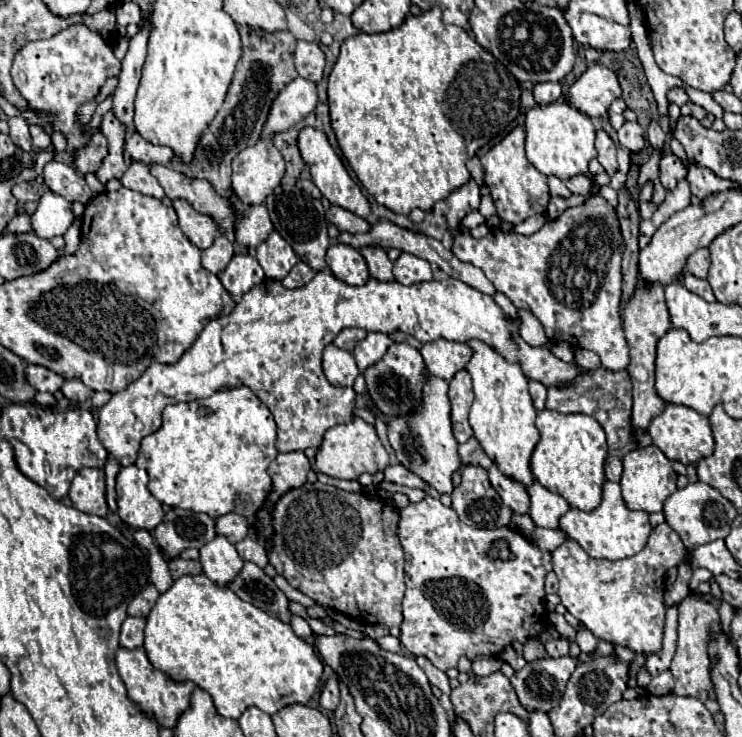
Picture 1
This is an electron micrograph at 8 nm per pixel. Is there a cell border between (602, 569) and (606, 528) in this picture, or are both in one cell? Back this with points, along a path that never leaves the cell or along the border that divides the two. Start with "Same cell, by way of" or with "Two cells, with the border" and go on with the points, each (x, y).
Two cells, with the border (567, 539), (578, 542), (592, 558), (618, 561), (634, 556), (634, 554), (639, 554), (640, 550), (648, 543), (653, 527)

